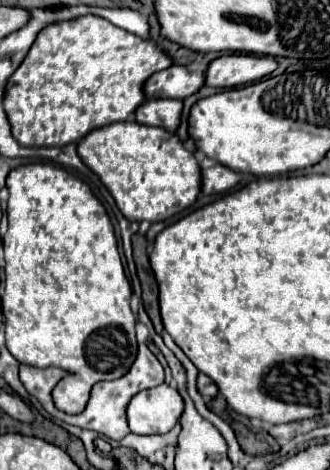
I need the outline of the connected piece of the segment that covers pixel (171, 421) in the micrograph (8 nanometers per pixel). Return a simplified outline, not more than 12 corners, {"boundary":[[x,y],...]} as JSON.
{"boundary":[[172,385],[140,391],[128,405],[136,435],[168,433],[184,413]]}

